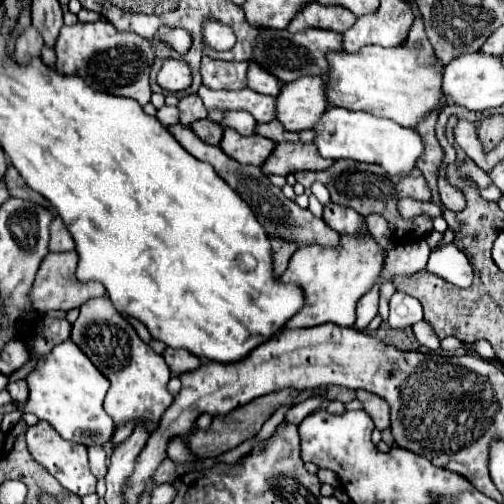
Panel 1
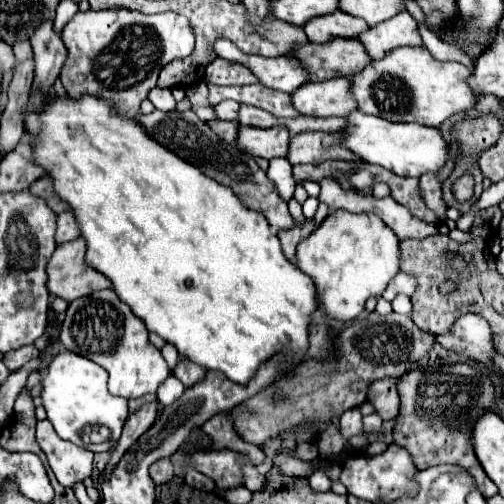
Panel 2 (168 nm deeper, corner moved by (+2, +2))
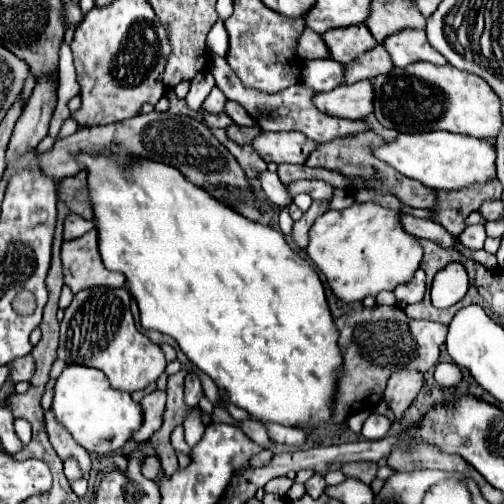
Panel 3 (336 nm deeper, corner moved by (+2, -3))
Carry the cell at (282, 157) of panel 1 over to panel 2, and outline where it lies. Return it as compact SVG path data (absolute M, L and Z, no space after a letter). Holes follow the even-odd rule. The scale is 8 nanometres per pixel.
M308 131L292 137L288 161L292 165L298 163L322 163L328 159L344 159L344 161L358 161L352 151L342 145L342 133L322 133L322 131Z

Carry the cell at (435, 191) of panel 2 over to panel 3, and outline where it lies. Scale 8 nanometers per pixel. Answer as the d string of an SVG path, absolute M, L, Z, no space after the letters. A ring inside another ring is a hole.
M492 178L484 184L472 184L472 188L462 190L434 190L436 208L432 210L432 220L442 224L452 236L458 236L464 230L464 218L478 210L480 204L488 198L500 198L502 186L498 178Z

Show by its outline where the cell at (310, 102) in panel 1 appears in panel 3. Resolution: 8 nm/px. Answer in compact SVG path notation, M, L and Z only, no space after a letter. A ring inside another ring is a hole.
M362 80L352 86L340 84L330 92L320 92L314 96L316 108L328 116L338 116L338 118L364 118L372 112L372 82Z

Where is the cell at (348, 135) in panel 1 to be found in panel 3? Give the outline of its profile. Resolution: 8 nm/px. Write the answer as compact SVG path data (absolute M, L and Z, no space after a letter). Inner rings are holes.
M444 130L420 132L420 134L398 134L394 140L384 142L382 146L372 146L372 154L396 168L400 174L422 182L428 188L440 190L458 190L474 182L486 182L496 176L496 150L484 140L452 134Z

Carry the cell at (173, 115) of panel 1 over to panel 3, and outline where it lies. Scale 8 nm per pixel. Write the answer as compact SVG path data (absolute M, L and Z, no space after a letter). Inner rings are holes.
M200 72L200 74L192 80L192 88L190 88L188 96L186 96L188 108L194 110L194 112L198 112L200 106L202 106L202 102L206 100L206 96L208 96L208 92L210 92L212 88L214 88L214 76L212 76L210 72Z

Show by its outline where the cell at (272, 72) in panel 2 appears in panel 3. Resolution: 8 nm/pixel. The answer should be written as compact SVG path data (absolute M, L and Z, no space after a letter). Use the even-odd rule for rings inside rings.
M330 58L324 60L306 60L302 82L308 84L314 92L326 92L344 82L344 66Z

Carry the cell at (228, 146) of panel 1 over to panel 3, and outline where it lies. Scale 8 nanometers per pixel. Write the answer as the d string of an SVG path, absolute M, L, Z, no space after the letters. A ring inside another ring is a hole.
M260 132L254 138L252 148L264 162L304 164L308 154L316 148L316 142L300 132Z

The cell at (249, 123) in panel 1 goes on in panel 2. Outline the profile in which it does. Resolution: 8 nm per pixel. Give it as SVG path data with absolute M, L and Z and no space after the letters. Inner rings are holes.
M222 101L216 105L216 117L224 119L224 121L232 121L238 119L238 103L236 101Z

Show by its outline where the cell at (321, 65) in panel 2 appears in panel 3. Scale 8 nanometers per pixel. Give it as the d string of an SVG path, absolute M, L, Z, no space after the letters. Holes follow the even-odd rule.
M378 44L376 48L364 52L364 56L356 56L354 62L344 64L346 84L354 84L360 80L370 80L380 74L388 74L392 70L392 60L388 52Z

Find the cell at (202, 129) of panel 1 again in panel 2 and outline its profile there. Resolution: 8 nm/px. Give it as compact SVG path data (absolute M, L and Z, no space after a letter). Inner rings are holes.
M212 119L208 123L212 127L212 131L216 131L216 135L220 135L224 141L236 141L238 137L238 121L220 121L220 119Z

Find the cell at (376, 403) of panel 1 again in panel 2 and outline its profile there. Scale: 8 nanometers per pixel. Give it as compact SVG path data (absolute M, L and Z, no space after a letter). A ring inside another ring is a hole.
M384 377L372 383L372 391L368 393L368 401L376 407L376 413L384 421L396 419L400 409L400 395L398 395L396 383L398 383L398 377Z

